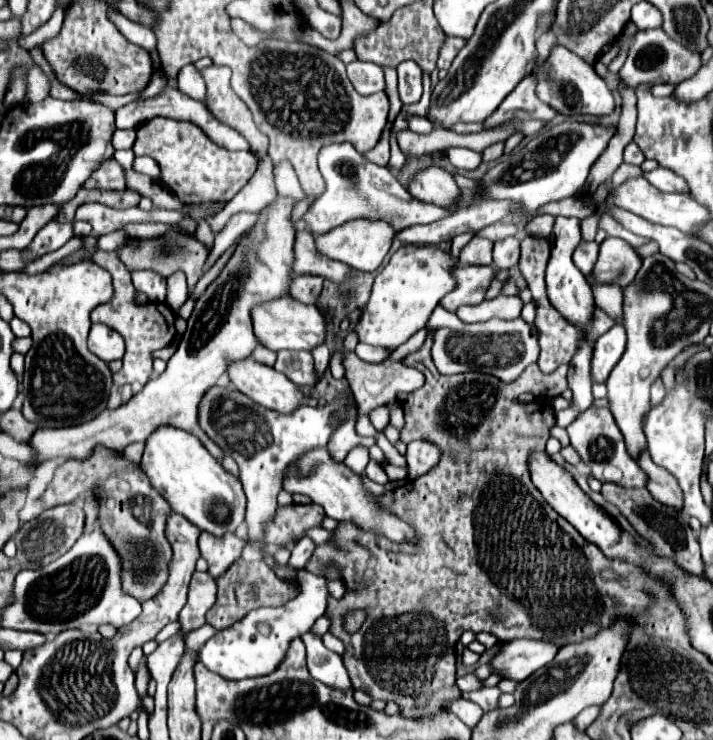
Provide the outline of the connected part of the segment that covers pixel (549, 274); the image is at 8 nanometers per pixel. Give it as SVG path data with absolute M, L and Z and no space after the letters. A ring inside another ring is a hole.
M558 216L554 230L550 234L550 260L548 260L548 268L545 272L545 282L548 298L560 312L564 314L564 318L568 318L568 322L572 322L574 326L588 326L588 322L592 322L592 314L596 310L592 292L588 292L584 274L578 270L578 266L572 262L572 250L576 248L576 244L580 242L580 220L578 218L564 218ZM582 298L582 300L578 300Z

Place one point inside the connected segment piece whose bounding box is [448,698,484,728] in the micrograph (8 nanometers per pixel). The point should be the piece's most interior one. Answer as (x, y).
(468, 712)

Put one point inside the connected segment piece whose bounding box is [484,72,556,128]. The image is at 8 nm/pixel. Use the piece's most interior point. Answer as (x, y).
(522, 103)

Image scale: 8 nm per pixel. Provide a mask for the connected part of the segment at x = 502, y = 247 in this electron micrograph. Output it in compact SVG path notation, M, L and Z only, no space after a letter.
M504 238L494 242L494 264L498 268L514 268L520 260L520 240L518 238Z

